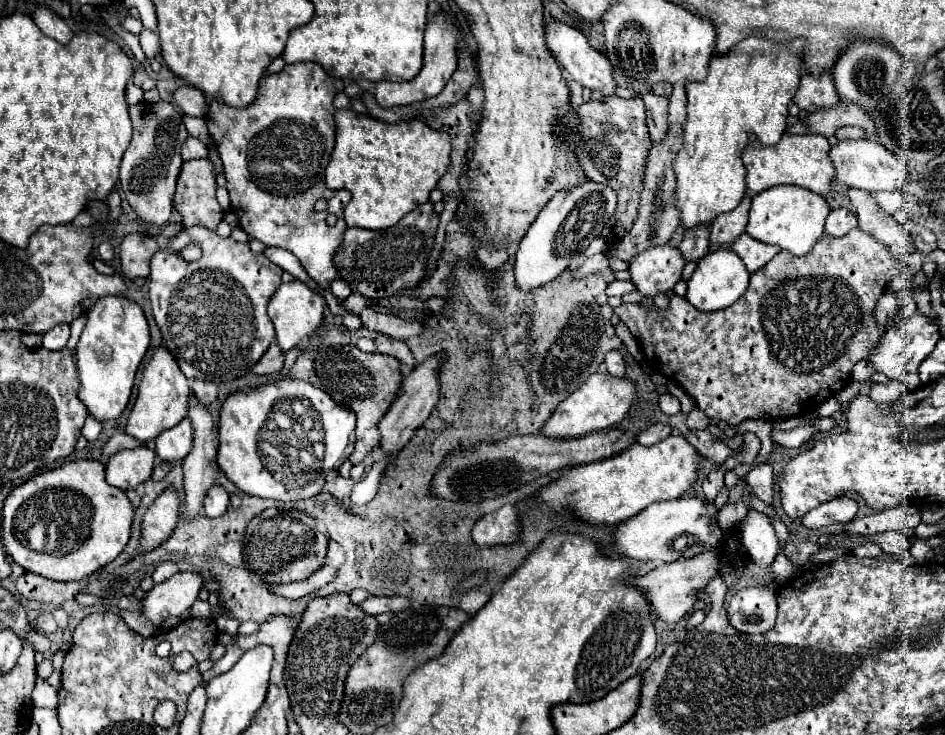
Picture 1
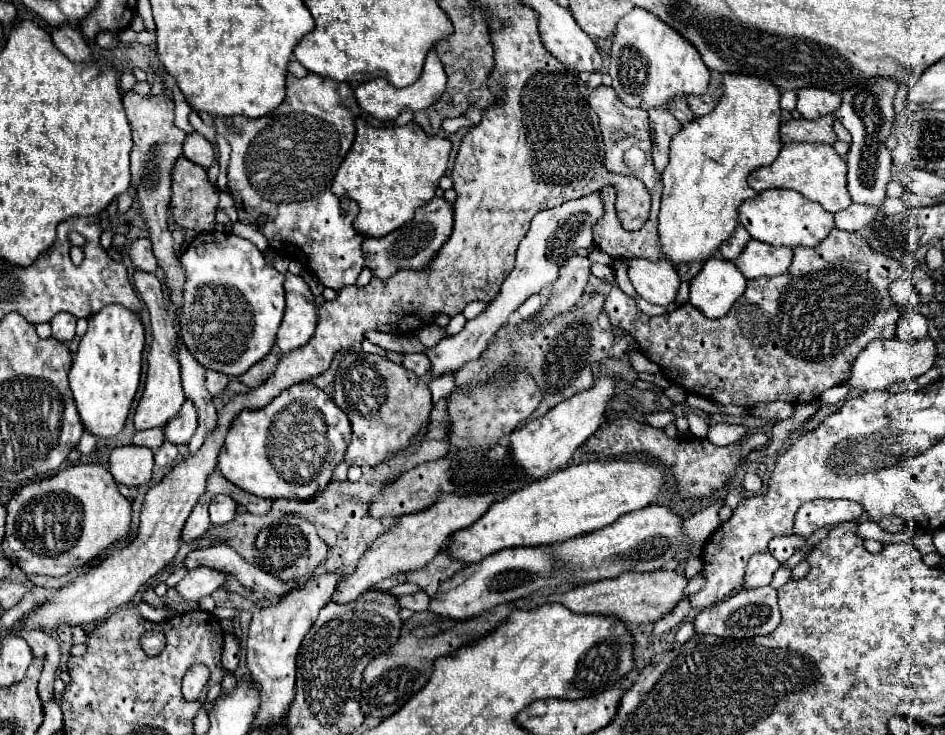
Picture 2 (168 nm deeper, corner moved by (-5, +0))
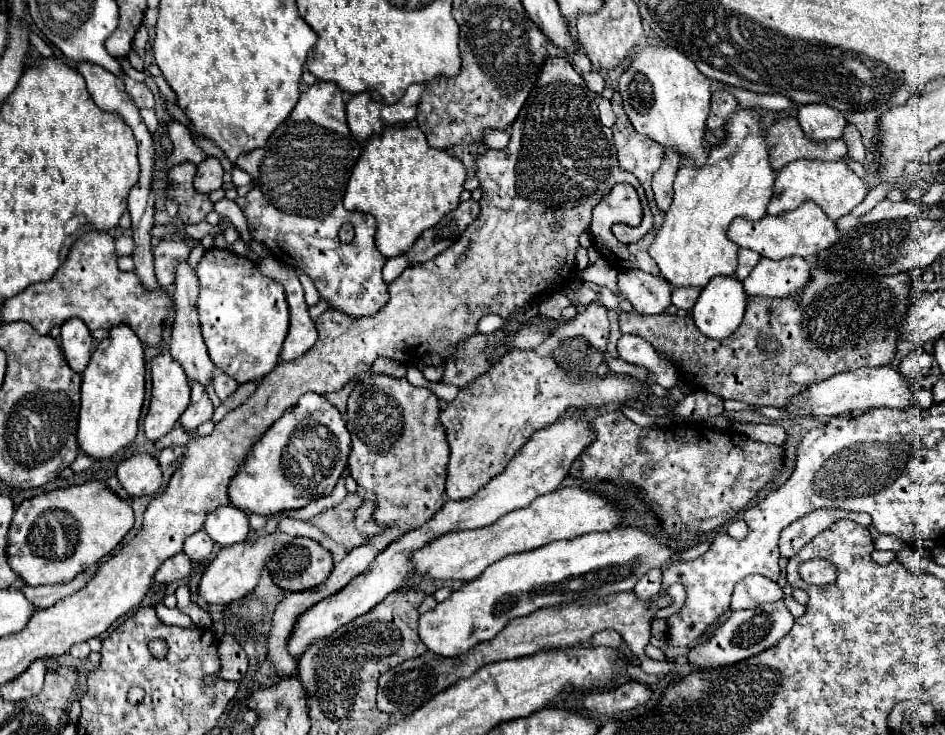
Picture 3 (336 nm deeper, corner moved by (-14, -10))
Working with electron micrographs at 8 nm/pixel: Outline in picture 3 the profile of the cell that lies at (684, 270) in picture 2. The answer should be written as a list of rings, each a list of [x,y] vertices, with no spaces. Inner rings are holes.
[[[684,287],[682,291],[672,291],[672,305],[678,307],[680,311],[690,311],[690,307],[696,303],[698,295],[700,295],[700,291],[694,291],[694,287],[692,289]]]

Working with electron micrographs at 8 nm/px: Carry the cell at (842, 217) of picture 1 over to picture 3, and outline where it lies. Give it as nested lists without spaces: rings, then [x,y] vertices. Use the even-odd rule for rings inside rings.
[[[904,199],[904,201],[880,201],[870,213],[866,213],[860,223],[872,223],[872,221],[884,221],[884,219],[904,219],[904,217],[914,217],[918,213],[918,207],[910,201],[910,199]]]

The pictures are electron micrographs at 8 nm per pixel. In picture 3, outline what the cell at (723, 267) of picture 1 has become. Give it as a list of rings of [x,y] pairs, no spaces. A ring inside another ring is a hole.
[[[712,279],[692,307],[696,327],[712,339],[724,339],[734,333],[746,309],[746,293],[738,279]]]

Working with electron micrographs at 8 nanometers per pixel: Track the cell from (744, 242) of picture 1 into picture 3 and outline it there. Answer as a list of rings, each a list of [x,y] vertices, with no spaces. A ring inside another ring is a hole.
[[[788,257],[780,261],[760,259],[754,271],[742,281],[746,295],[762,297],[794,297],[810,279],[810,261],[804,257]]]

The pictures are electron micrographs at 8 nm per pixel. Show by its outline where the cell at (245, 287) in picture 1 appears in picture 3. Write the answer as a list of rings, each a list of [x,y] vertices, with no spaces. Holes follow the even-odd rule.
[[[216,247],[206,251],[196,275],[200,281],[196,309],[202,337],[214,365],[238,383],[266,377],[278,363],[280,347],[288,331],[290,317],[282,285],[260,275],[250,259]]]

